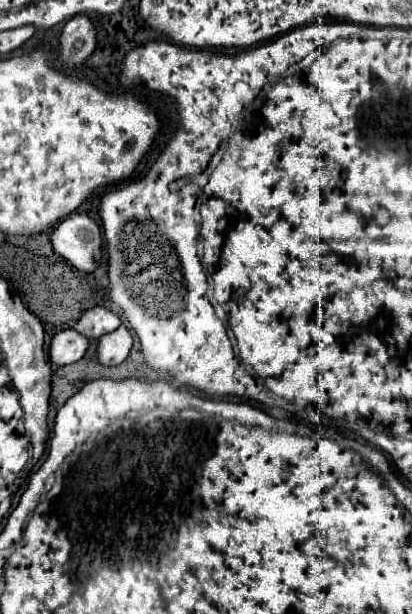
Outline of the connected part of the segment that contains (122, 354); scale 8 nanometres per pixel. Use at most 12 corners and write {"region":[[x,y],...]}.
{"region":[[124,326],[98,340],[102,366],[118,366],[132,350],[132,336]]}

